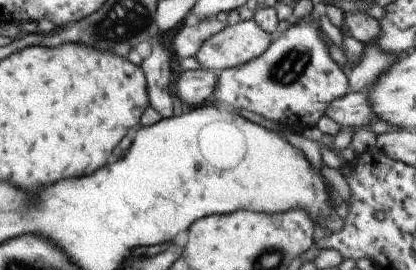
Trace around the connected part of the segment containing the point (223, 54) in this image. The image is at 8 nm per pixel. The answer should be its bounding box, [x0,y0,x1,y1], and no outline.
[196,18,292,73]

